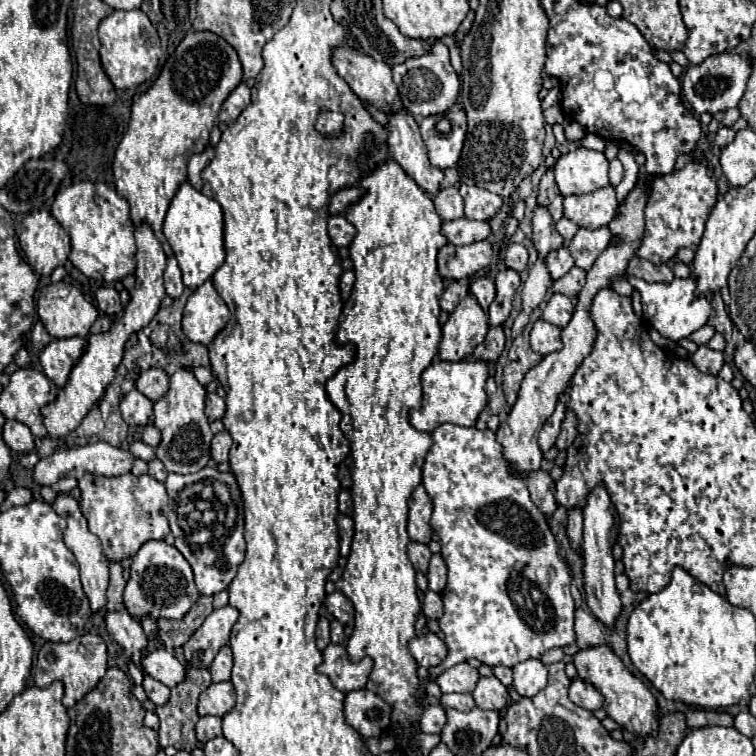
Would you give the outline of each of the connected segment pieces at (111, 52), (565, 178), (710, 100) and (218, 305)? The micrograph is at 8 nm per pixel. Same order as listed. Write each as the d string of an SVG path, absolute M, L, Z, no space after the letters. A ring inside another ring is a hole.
M141 9L133 11L113 11L99 24L99 41L101 41L101 63L117 89L129 89L145 79L153 77L161 57L161 43L157 29L151 25L149 17Z
M571 149L555 163L555 181L561 193L585 195L609 185L609 161L601 151Z
M719 53L719 55L711 55L707 57L703 63L699 65L689 65L685 75L681 77L681 87L683 87L683 95L689 101L691 109L695 113L717 113L717 111L725 111L729 107L737 107L739 99L745 93L745 85L749 81L749 73L751 73L751 65L749 65L749 57L741 57L737 53Z
M205 281L187 299L183 319L181 319L183 333L193 343L209 345L215 339L215 335L227 325L229 317L231 313L225 301L215 291L213 283Z

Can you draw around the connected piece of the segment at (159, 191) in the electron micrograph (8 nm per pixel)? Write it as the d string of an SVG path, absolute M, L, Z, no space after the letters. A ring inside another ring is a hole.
M189 31L183 41L177 45L175 53L167 59L163 65L159 77L155 83L141 95L133 97L131 107L131 119L125 131L125 137L117 145L115 157L113 157L113 177L115 187L121 197L125 197L131 205L131 219L135 225L141 221L147 221L159 241L163 243L166 255L173 255L173 251L165 235L161 231L165 213L169 209L169 203L179 189L179 185L187 179L187 159L195 153L201 153L209 141L209 133L217 121L217 113L227 99L227 95L241 83L241 61L237 57L237 51L219 35L211 31Z

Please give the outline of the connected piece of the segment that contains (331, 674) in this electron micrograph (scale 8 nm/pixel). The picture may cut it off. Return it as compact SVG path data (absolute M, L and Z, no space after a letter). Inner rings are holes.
M329 643L323 649L323 663L319 671L327 675L341 693L349 693L349 691L357 691L365 687L371 667L373 667L371 657L363 657L359 663L353 663L349 661L343 645Z

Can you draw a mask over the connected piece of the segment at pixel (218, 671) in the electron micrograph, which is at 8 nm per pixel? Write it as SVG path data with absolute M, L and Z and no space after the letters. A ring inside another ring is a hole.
M225 645L217 657L213 659L209 671L213 675L213 683L219 683L219 681L229 681L231 677L231 669L233 669L233 655L231 655L231 649L229 645Z

